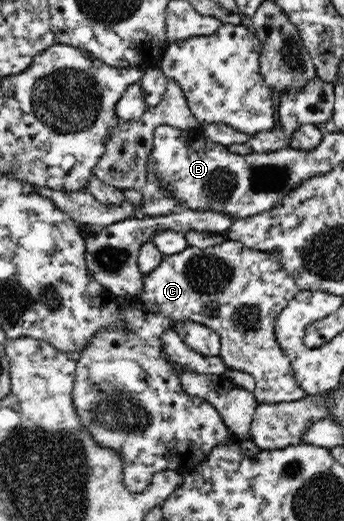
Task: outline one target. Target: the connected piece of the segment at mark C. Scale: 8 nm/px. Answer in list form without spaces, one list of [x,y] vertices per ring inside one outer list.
[[[227,239],[225,242],[216,246],[206,248],[191,247],[189,245],[186,249],[184,249],[184,251],[180,251],[179,253],[170,256],[164,256],[162,261],[158,264],[158,267],[155,267],[150,273],[143,276],[143,292],[140,295],[140,302],[142,305],[145,305],[148,310],[160,312],[162,315],[170,318],[171,323],[190,320],[205,325],[212,331],[215,331],[221,339],[219,356],[226,364],[226,367],[228,369],[233,369],[234,371],[249,373],[252,377],[254,377],[255,388],[252,392],[254,394],[254,399],[259,404],[293,402],[301,400],[304,396],[306,396],[306,392],[303,389],[300,389],[298,382],[296,382],[291,361],[286,357],[284,350],[282,350],[279,346],[276,334],[274,333],[274,325],[276,323],[276,319],[278,319],[278,315],[280,315],[280,312],[286,307],[286,304],[294,297],[294,295],[296,295],[296,292],[300,291],[293,276],[288,273],[289,272],[281,266],[280,256],[278,256],[278,254],[251,250],[246,246],[243,246],[242,243],[232,241],[230,239]]]

